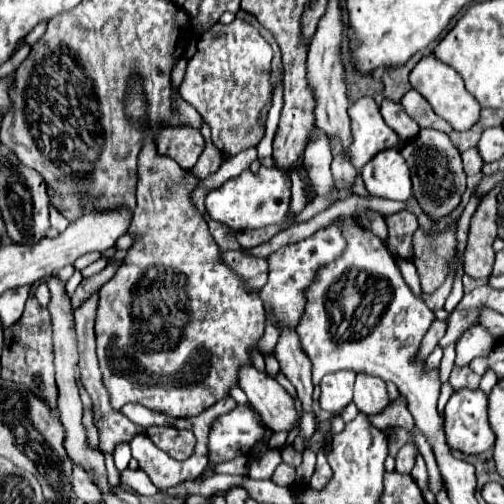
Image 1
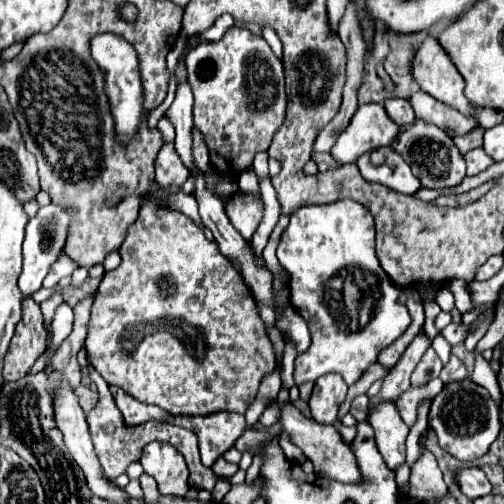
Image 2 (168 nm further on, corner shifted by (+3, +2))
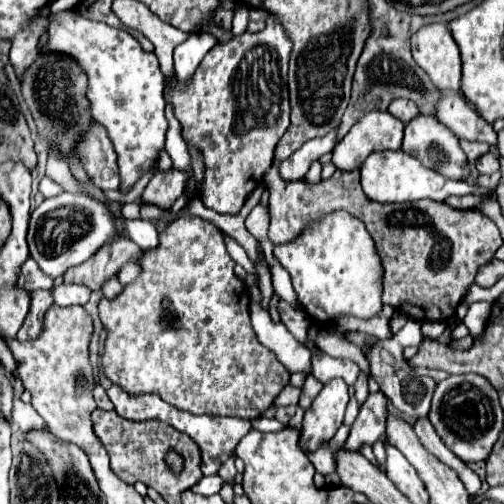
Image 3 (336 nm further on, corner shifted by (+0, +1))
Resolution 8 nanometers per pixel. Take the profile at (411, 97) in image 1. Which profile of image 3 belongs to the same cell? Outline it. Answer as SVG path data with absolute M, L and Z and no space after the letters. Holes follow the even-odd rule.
M448 93L442 97L442 103L438 103L438 115L436 115L446 127L450 127L460 139L468 141L482 141L496 145L496 131L488 121L484 121L480 115L476 115L468 103L456 95Z

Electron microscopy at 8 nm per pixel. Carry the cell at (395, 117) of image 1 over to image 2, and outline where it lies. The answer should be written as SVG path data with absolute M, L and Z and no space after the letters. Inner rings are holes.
M405 98L385 100L385 110L397 126L409 126L409 124L415 122L415 112L413 112L409 100L405 100Z

